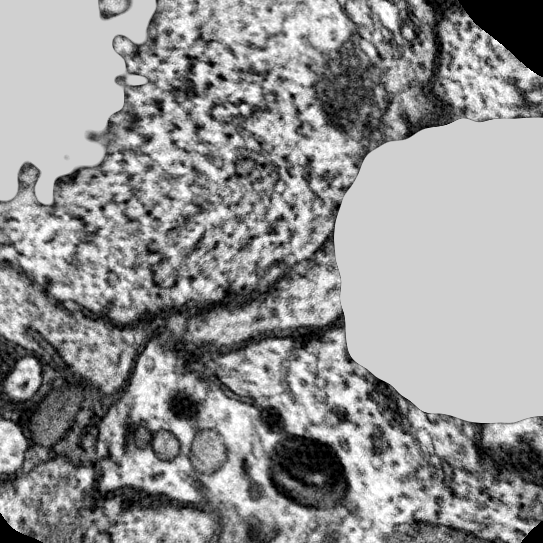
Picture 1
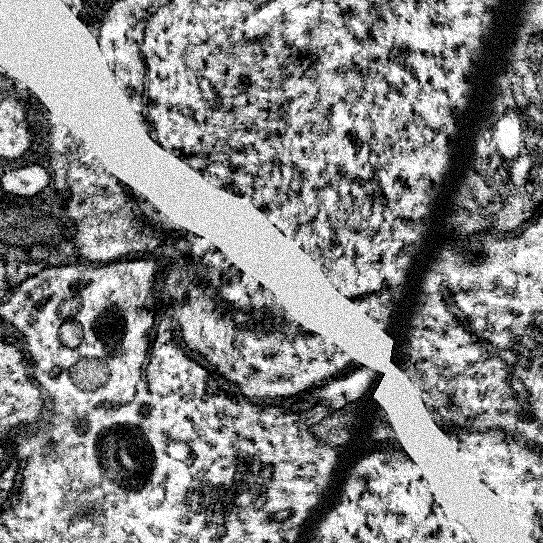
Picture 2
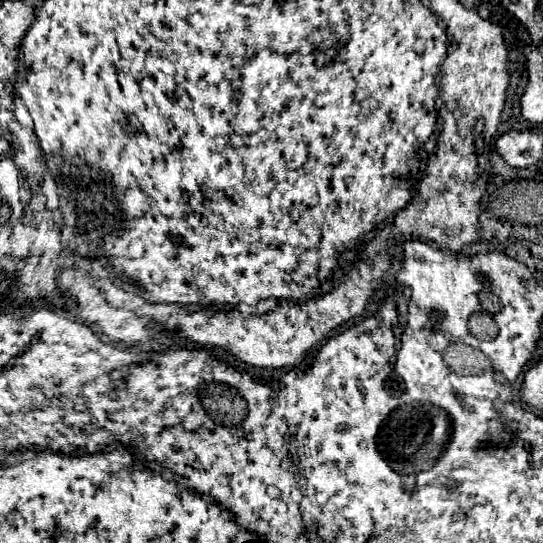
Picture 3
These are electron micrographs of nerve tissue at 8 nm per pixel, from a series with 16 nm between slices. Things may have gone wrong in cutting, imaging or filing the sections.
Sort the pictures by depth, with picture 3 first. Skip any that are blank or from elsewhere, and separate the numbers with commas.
3, 1, 2

